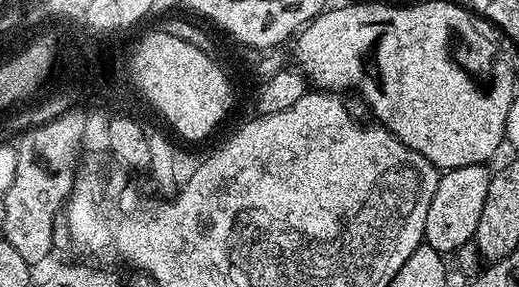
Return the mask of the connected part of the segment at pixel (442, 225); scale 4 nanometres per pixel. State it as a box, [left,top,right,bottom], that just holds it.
[425,163,491,255]

